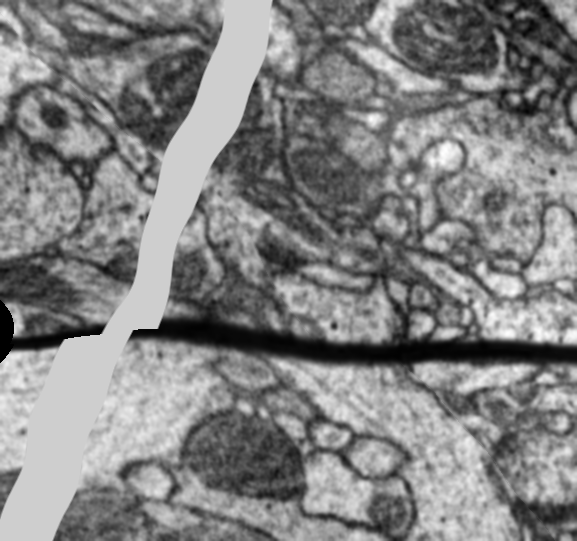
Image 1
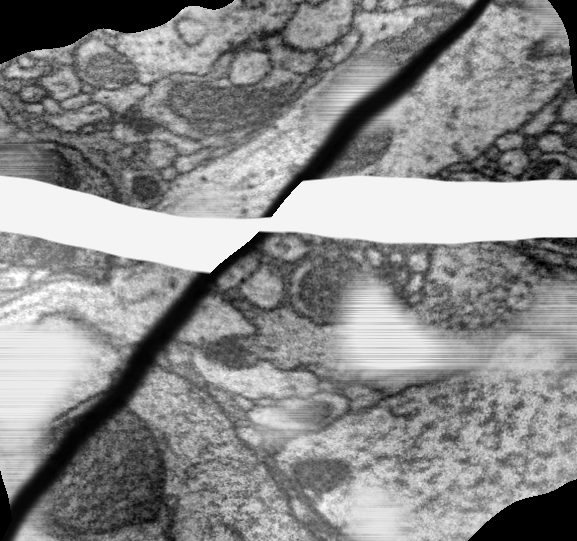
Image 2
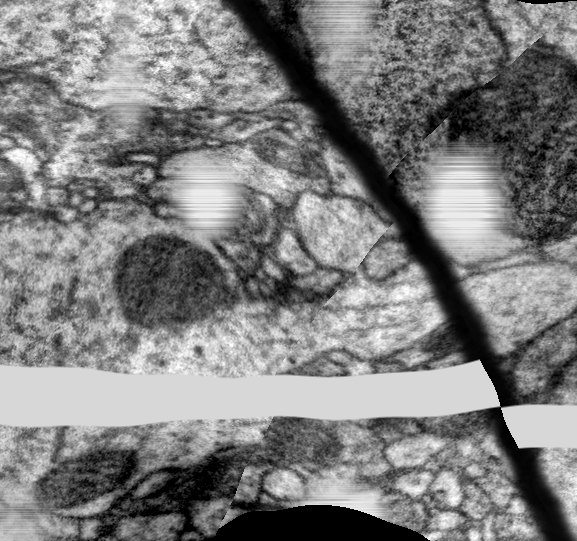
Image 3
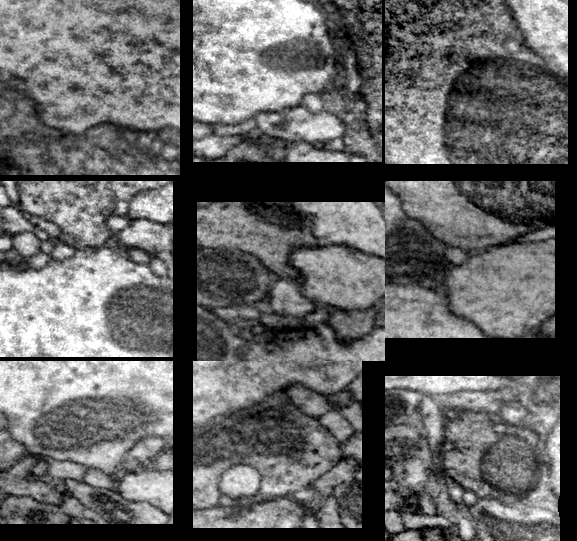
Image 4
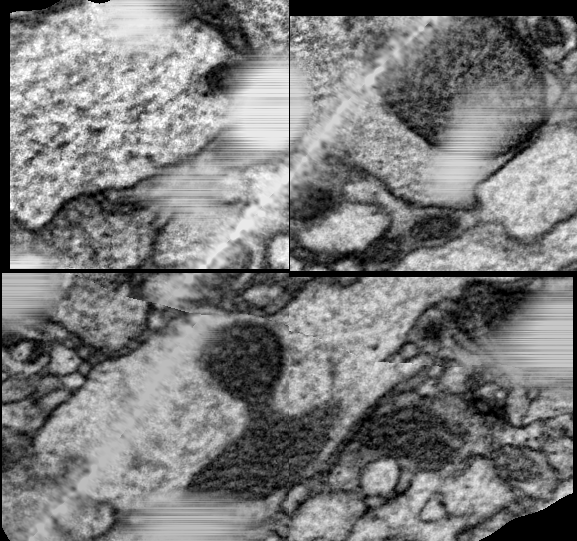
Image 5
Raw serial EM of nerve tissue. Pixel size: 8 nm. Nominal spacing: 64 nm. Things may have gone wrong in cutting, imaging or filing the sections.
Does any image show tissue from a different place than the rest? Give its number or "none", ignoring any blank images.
1

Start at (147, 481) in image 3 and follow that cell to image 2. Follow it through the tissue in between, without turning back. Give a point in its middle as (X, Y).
(344, 48)

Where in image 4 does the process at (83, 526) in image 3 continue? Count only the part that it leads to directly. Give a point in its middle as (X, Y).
(93, 477)

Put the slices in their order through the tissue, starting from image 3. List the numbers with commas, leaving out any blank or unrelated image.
3, 4, 2, 5

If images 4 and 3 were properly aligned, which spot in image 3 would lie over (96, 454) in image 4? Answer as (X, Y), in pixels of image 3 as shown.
(101, 506)

